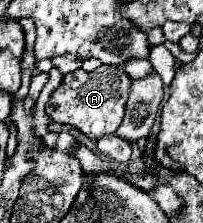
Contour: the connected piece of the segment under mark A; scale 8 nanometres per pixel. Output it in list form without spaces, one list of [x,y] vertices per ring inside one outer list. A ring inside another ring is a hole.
[[[100,66],[94,72],[84,72],[82,68],[78,68],[76,72],[64,76],[58,90],[50,96],[46,112],[54,122],[74,126],[96,142],[104,136],[114,134],[120,126],[124,118],[124,106],[130,92],[130,84],[132,80],[122,66]]]

